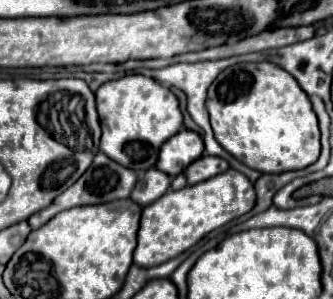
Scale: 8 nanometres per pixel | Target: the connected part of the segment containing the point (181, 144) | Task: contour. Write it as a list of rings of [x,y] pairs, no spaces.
[[[183,128],[173,138],[169,138],[159,152],[157,168],[171,178],[181,174],[191,162],[203,156],[203,140],[197,132]]]

